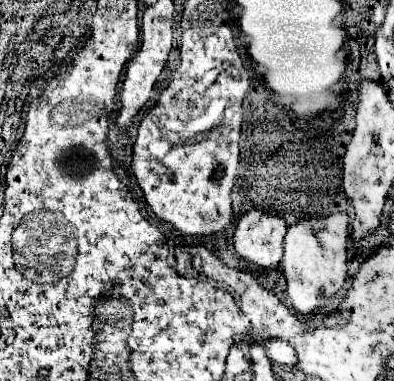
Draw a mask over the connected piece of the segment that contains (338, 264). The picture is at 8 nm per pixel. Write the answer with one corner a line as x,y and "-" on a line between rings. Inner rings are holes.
295,222
283,240
283,274
287,278
287,294
293,308
301,316
311,316
317,312
319,296
333,300
335,294
345,286
347,252
313,252
313,226

